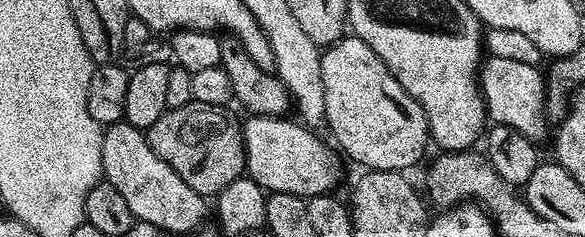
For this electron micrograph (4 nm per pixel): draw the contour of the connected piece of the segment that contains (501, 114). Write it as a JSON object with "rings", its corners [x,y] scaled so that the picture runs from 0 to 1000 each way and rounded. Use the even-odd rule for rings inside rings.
{"rings":[[[839,241],[824,270],[817,325],[826,439],[832,447],[832,498],[841,523],[875,536],[916,595],[926,595],[933,578],[938,523],[935,481],[928,468],[932,316],[920,278],[868,245]]]}

